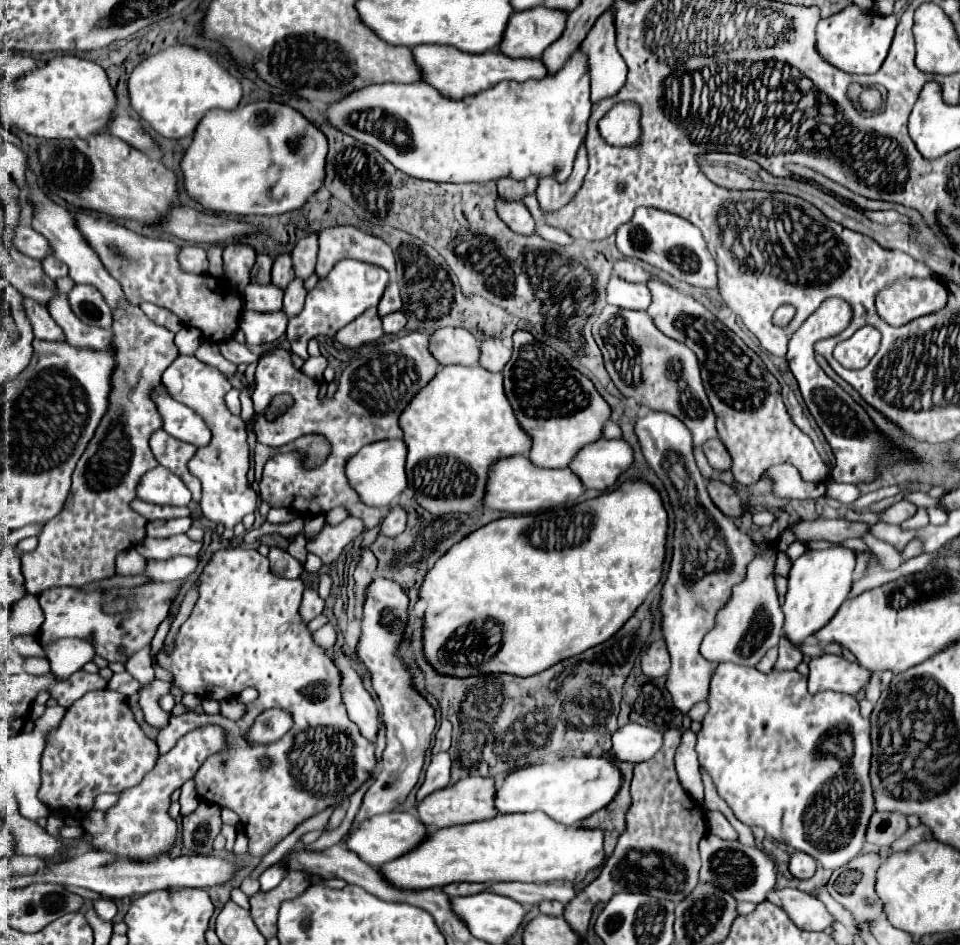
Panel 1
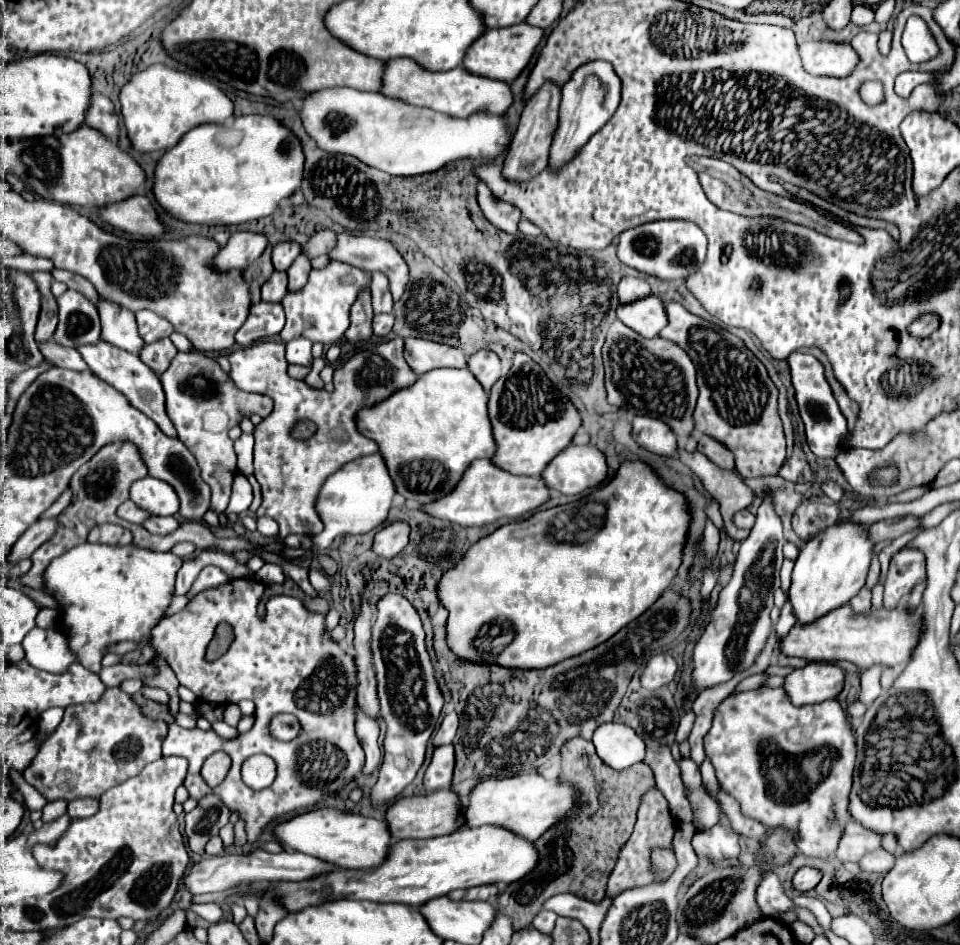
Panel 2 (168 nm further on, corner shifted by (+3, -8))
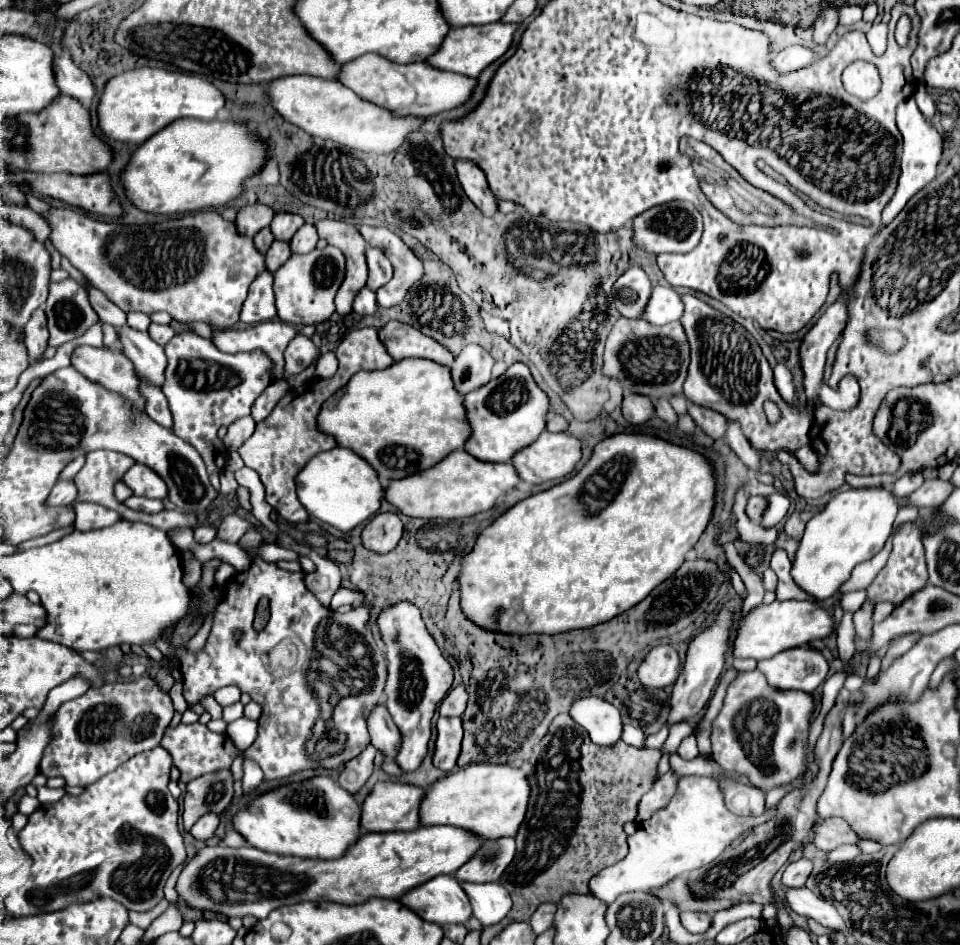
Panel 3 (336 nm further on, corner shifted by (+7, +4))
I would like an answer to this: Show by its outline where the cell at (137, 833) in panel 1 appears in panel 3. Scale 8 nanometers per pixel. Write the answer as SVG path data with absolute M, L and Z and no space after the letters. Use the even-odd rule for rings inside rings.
M154 747L130 757L116 771L88 785L82 795L64 795L54 805L42 805L28 817L28 825L18 833L20 845L34 861L34 879L30 885L6 897L6 909L12 917L40 915L66 909L72 903L92 901L96 897L112 897L126 909L150 911L164 899L164 885L170 873L186 863L188 853L178 831L178 803L168 791L172 755Z

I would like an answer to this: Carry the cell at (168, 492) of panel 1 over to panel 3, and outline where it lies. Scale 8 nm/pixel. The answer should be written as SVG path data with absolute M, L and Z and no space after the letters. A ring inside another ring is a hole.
M136 463L134 467L130 467L122 479L132 491L134 495L140 497L150 497L150 499L166 499L166 491L168 487L164 485L164 481L158 477L158 473L154 473L150 467L144 467L140 463Z

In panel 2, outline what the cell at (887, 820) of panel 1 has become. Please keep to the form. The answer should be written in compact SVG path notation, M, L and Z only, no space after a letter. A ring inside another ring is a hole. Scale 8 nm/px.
M848 823L842 831L838 849L836 849L836 859L846 863L846 861L860 861L862 855L876 851L880 847L882 835L876 833L866 833L866 829L862 825L856 823Z

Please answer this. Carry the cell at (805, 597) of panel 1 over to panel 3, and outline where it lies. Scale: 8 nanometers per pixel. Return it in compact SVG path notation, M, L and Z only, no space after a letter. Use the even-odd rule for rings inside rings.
M842 489L808 523L792 563L792 579L816 601L828 599L850 579L852 569L872 559L886 543L898 513L898 499L890 489Z

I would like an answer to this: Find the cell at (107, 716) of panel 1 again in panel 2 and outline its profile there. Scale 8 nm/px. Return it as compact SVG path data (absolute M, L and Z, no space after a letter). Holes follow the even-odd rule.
M110 687L104 697L88 705L70 705L62 723L40 745L38 755L24 769L24 779L48 801L54 799L98 799L106 789L140 773L144 765L162 757L160 745L168 733L166 721L156 721L140 711L132 695Z

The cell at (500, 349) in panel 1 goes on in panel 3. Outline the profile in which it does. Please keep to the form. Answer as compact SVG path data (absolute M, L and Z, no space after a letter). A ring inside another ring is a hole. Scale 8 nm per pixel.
M466 345L452 363L452 379L456 389L466 395L488 383L492 379L492 367L494 359L484 347Z

